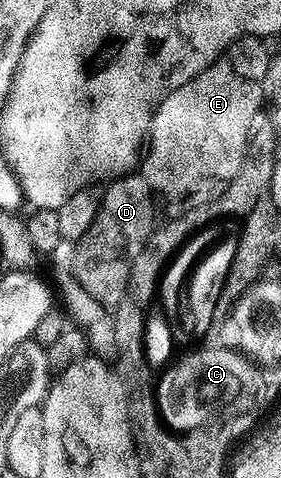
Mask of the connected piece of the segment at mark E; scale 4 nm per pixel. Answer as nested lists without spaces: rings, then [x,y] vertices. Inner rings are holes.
[[[227,60],[207,66],[201,74],[194,76],[194,80],[182,84],[182,88],[165,96],[157,108],[152,118],[150,137],[146,142],[146,153],[142,158],[144,179],[152,185],[153,191],[160,195],[176,194],[180,186],[192,188],[209,180],[233,178],[242,168],[250,126],[261,113],[260,101],[263,103],[265,98],[261,83],[242,80],[242,76],[234,72],[234,68]]]

